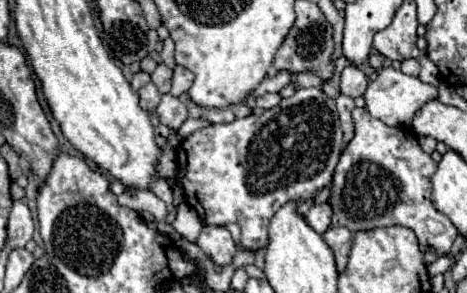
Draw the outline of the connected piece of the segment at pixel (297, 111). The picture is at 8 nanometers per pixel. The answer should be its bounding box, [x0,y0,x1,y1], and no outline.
[176,87,342,251]

